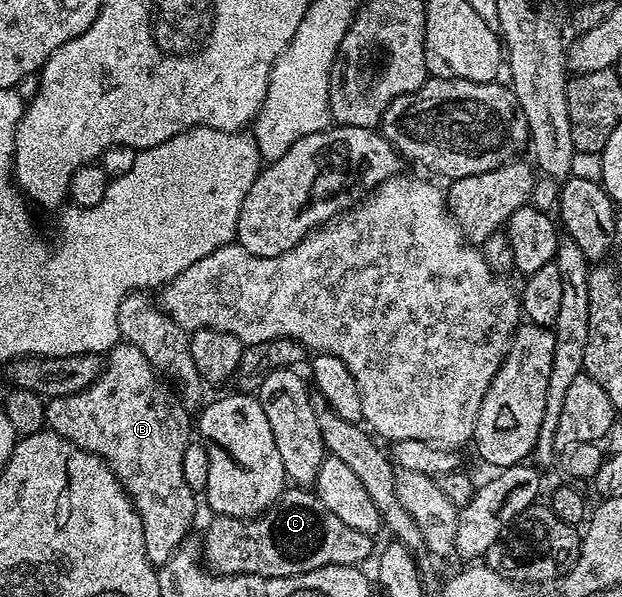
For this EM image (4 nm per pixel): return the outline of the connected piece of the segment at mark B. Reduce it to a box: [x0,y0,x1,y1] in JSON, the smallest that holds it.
[45,340,197,568]

